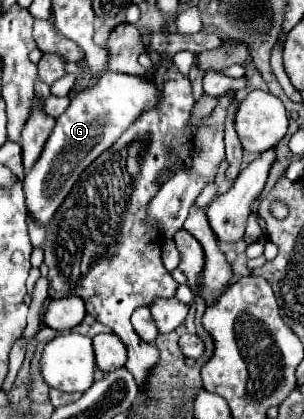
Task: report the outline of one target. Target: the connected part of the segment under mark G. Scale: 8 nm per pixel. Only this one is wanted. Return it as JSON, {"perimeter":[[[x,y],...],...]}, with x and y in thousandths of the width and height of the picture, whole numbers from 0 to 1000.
{"perimeter":[[[372,169],[332,174],[313,198],[234,232],[220,265],[188,279],[181,308],[135,365],[135,379],[76,427],[82,489],[102,518],[122,532],[155,537],[273,403],[345,356],[359,356],[398,327],[398,317],[411,317],[411,308],[424,308],[424,298],[464,279],[464,270],[516,255],[523,232],[530,212],[503,203],[503,184],[451,184]]]}

